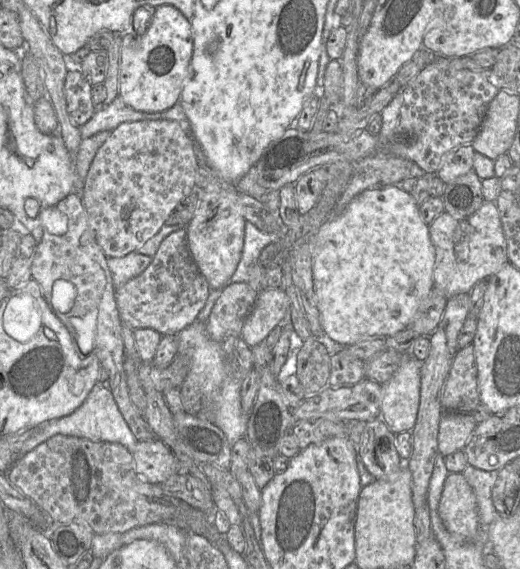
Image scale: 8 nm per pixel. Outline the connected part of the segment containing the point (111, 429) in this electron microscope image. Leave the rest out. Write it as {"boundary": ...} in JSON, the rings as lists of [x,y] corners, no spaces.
{"boundary":[[[98,381],[93,386],[83,404],[68,416],[38,425],[40,431],[28,439],[21,447],[20,455],[24,455],[42,442],[55,435],[68,435],[85,438],[94,442],[119,443],[127,448],[131,453],[138,440],[132,434],[129,426],[125,422],[112,392],[108,387],[98,385]]]}

